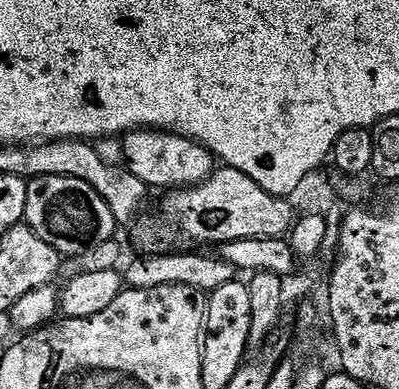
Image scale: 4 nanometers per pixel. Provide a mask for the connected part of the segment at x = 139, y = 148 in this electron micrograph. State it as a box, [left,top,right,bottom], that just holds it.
[122,130,216,189]

